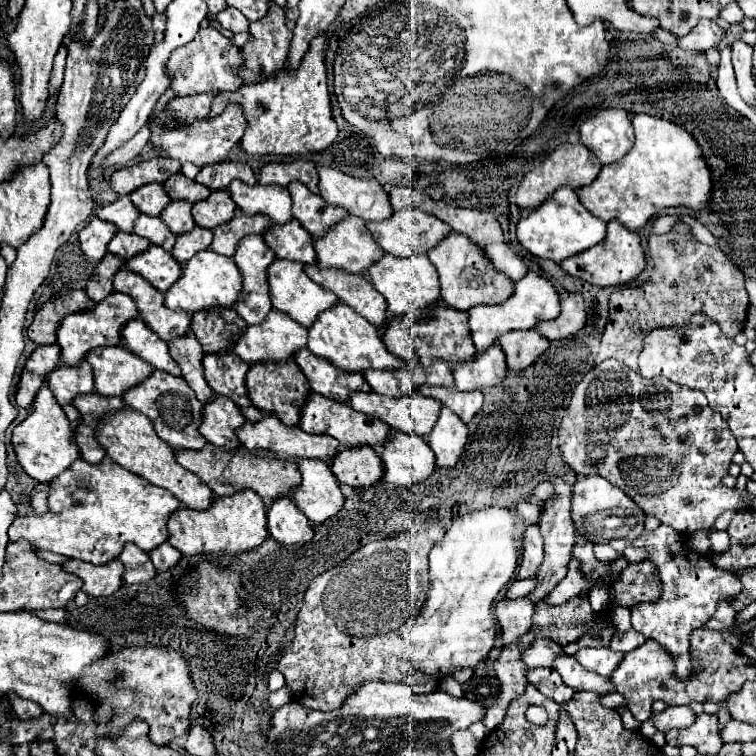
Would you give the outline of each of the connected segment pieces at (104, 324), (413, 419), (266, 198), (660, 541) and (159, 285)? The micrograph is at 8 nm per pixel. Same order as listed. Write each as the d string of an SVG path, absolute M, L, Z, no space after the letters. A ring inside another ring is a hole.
M111 292L105 300L101 300L99 304L95 304L91 310L85 312L73 312L69 316L65 316L57 328L57 342L61 346L61 362L67 366L77 366L79 360L97 346L115 346L119 344L119 334L125 322L129 322L131 318L137 318L137 306L133 302L133 298L129 298L129 294L121 294L121 292Z
M357 390L357 394L349 394L349 404L353 410L377 416L391 428L413 436L427 436L441 410L441 402L425 398L419 392L405 398L385 398L377 392Z
M233 180L229 184L229 192L245 214L267 214L275 224L285 224L293 218L291 194L283 186L249 186Z
M661 524L657 530L643 532L637 542L645 550L645 560L651 562L661 580L661 594L653 602L641 602L631 608L633 628L647 638L659 642L675 662L675 674L683 680L689 680L691 674L691 654L689 654L689 636L693 630L701 628L715 614L719 600L731 600L741 590L741 582L735 574L713 566L705 556L691 548L691 540L681 536L671 526Z
M151 244L145 254L125 260L125 266L149 280L161 292L169 290L169 286L181 276L181 264L169 252L161 250L161 246L155 244Z

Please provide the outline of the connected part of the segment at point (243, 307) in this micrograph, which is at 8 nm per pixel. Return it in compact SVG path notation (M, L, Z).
M251 234L237 244L233 260L243 276L241 298L237 298L237 306L233 308L247 324L263 322L265 314L271 310L267 268L275 260L275 254L265 246L261 234Z

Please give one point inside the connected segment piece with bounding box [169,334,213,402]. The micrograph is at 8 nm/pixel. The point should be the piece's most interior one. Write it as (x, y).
(186, 351)

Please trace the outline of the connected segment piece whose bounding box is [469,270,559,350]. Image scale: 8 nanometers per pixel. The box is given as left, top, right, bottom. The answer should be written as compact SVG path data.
M529 270L525 274L525 278L515 282L513 288L515 288L513 294L505 302L487 306L487 308L479 306L479 308L469 310L469 328L471 328L471 338L477 346L477 350L485 350L487 346L491 346L503 332L529 330L529 328L535 328L537 322L551 320L559 314L559 294L551 286L551 282L545 280L543 276Z

